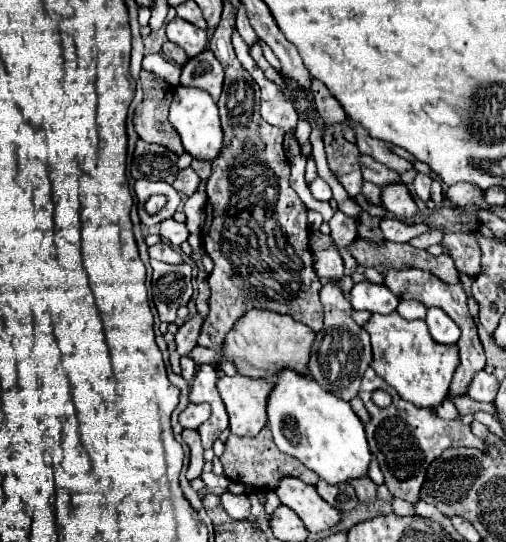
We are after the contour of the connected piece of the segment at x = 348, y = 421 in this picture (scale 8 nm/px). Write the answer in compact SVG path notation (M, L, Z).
M284 370L268 404L268 428L272 430L278 450L300 460L330 484L342 484L368 476L372 454L368 450L364 424L342 398L322 390L312 378Z

